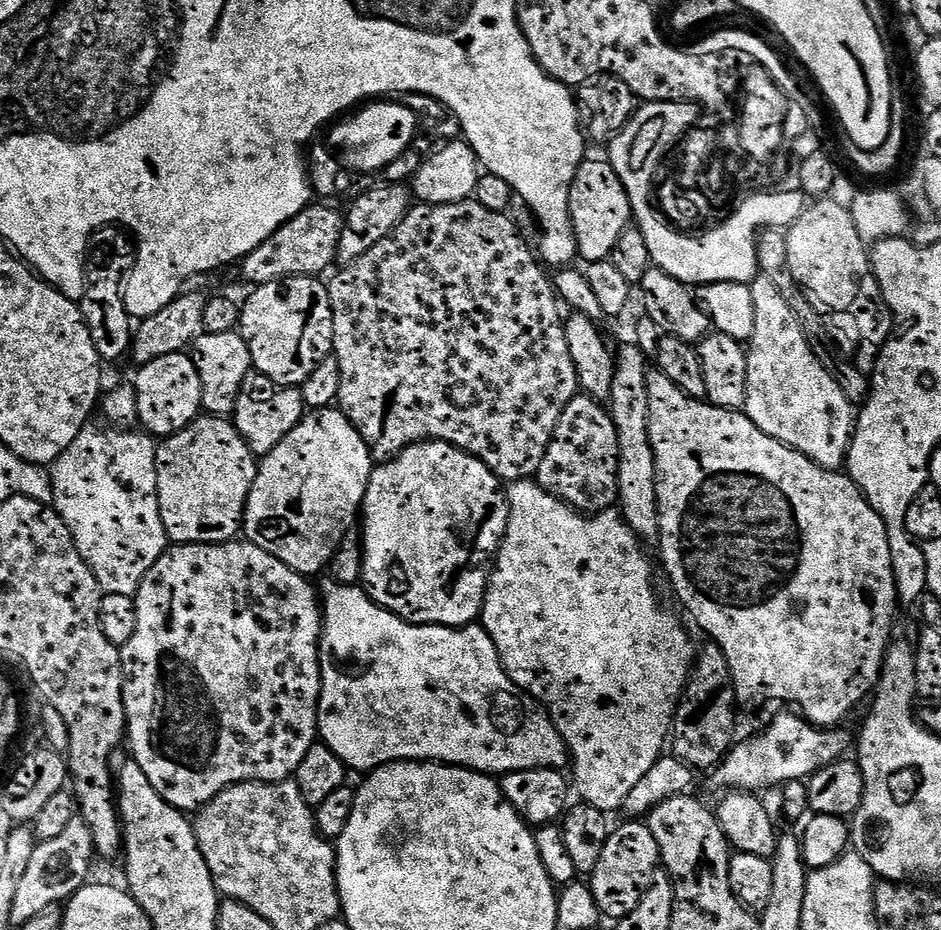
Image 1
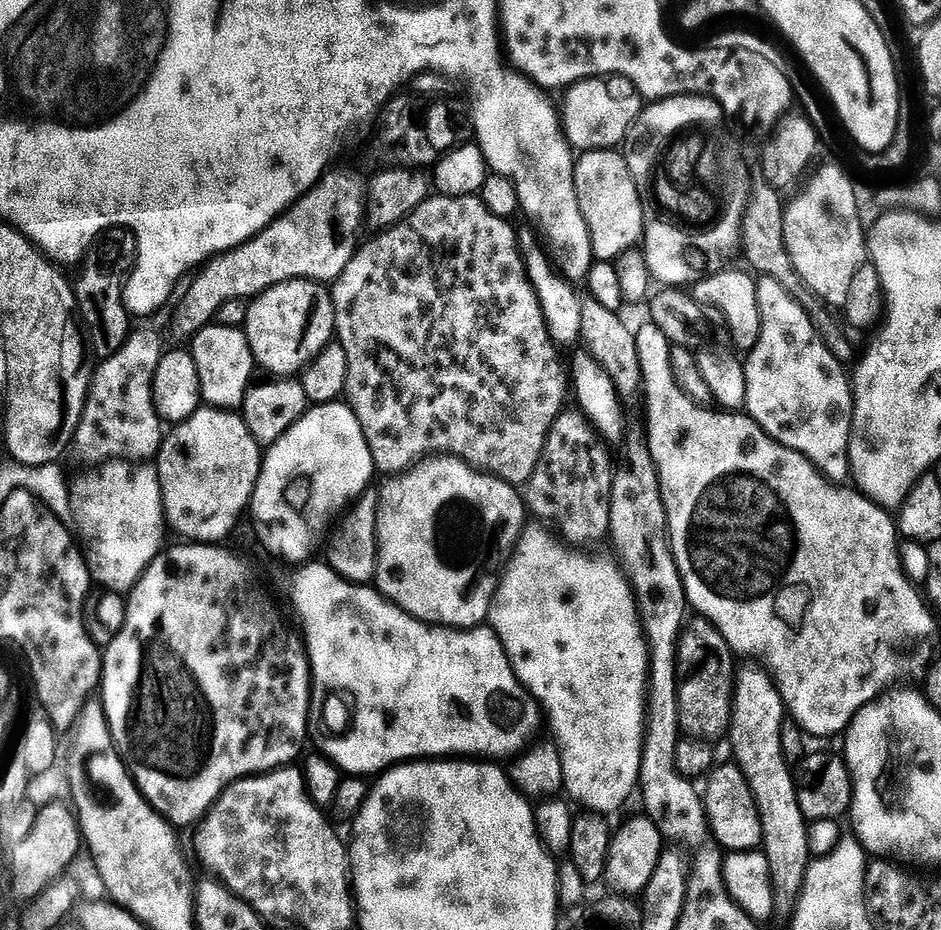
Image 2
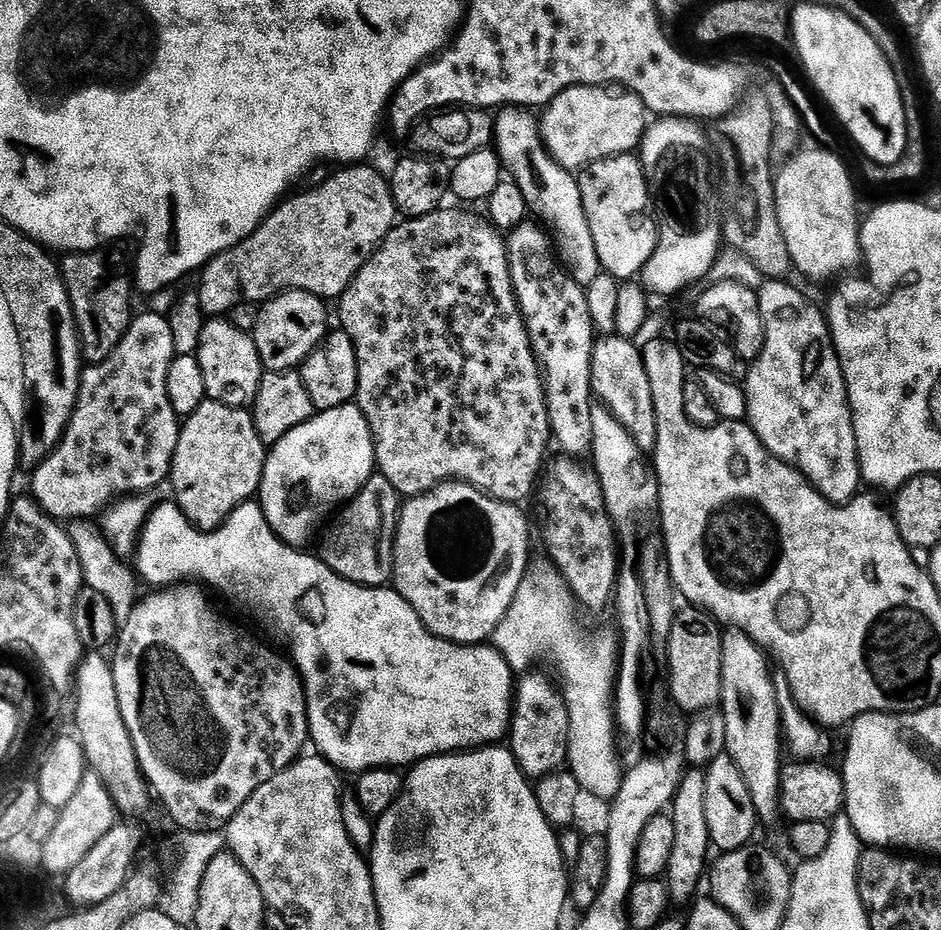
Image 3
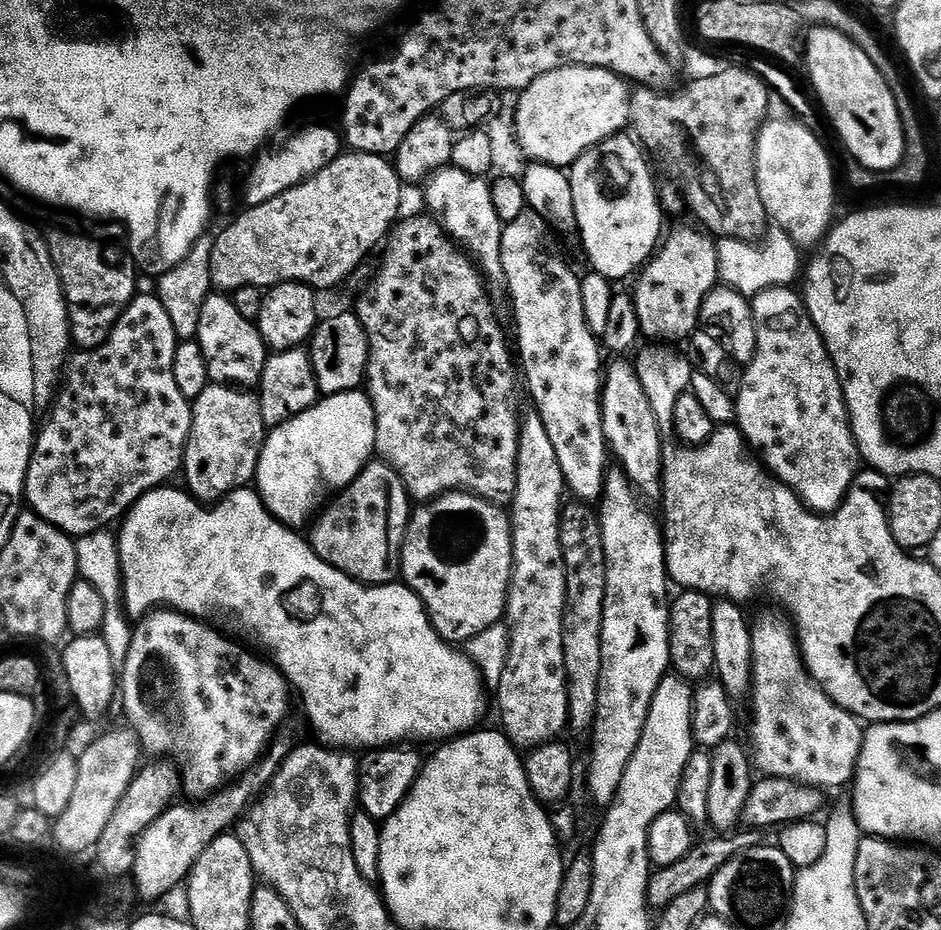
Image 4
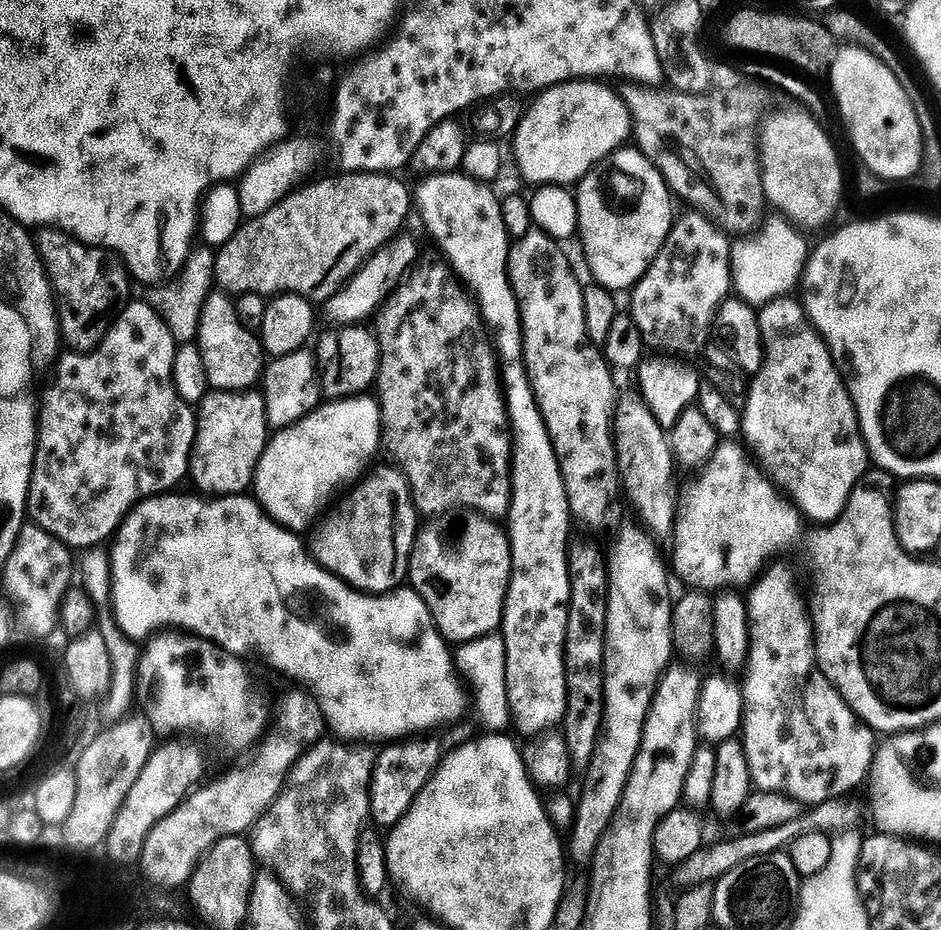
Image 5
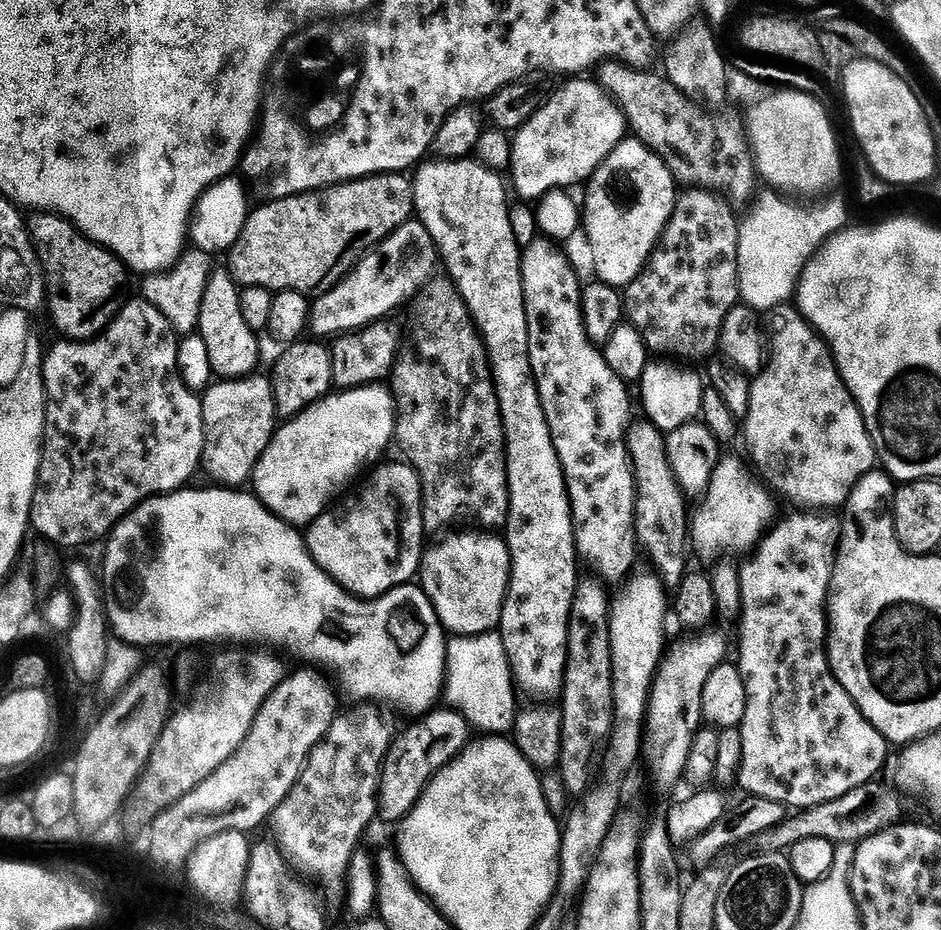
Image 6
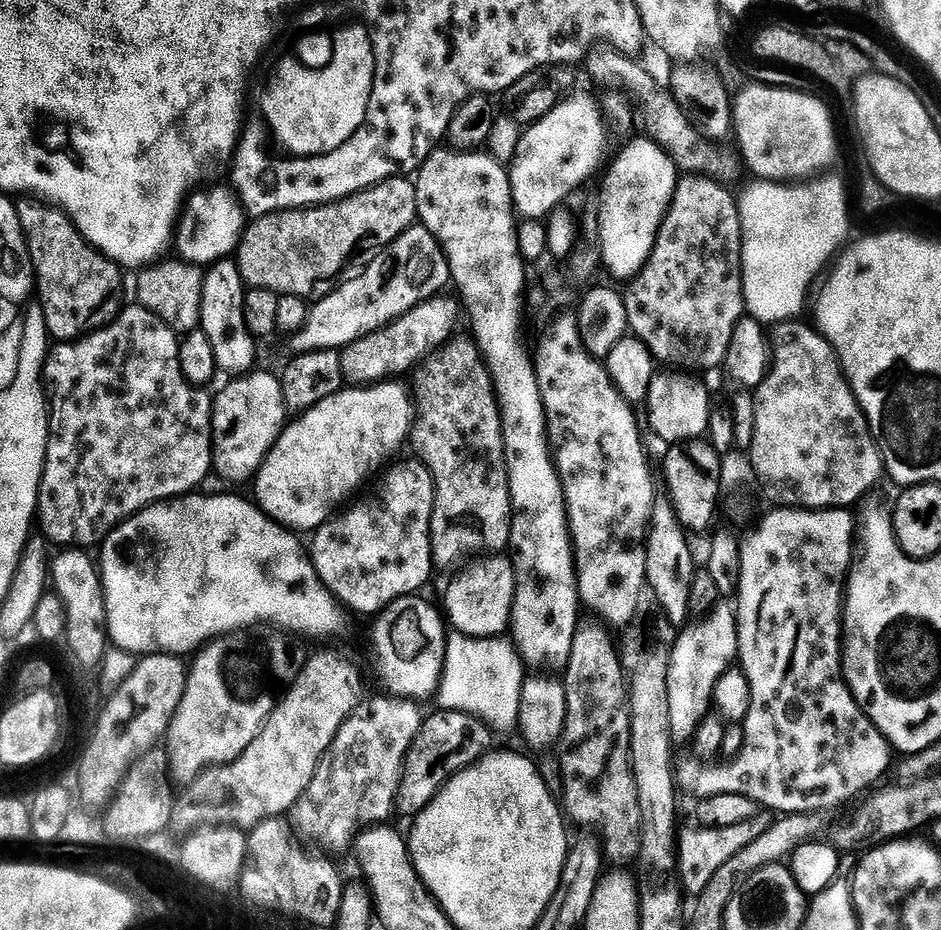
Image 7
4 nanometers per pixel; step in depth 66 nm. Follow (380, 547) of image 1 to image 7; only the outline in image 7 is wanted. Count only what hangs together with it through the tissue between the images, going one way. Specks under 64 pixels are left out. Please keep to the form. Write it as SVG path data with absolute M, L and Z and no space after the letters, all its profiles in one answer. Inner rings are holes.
M492 554L488 557L489 560L466 569L449 586L444 596L443 611L447 623L464 636L499 637L509 631L512 622L512 603L516 593L515 567L507 555Z

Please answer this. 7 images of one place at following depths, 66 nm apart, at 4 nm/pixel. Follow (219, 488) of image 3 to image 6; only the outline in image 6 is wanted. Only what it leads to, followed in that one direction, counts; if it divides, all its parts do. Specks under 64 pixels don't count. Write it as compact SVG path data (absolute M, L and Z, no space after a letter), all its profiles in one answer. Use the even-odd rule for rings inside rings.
M260 375L242 376L239 380L221 379L213 383L202 396L202 472L225 488L236 490L239 484L247 485L251 481L256 463L276 435L278 417L272 382L267 375Z

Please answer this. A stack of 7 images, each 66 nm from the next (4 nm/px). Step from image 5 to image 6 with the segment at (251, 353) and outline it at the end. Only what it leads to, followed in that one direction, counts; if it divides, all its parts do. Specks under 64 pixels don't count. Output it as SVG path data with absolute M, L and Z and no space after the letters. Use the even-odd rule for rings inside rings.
M227 270L213 271L208 277L205 294L201 302L201 316L198 334L206 342L206 351L210 353L210 366L217 377L225 380L239 380L242 376L253 375L260 364L260 344L244 317L244 308L240 305L241 289Z

